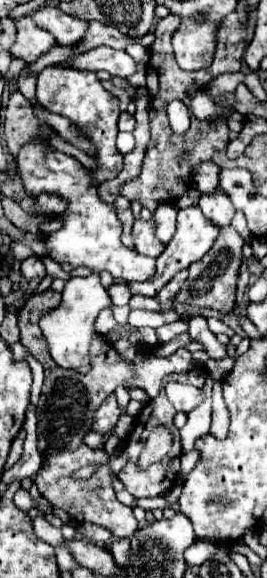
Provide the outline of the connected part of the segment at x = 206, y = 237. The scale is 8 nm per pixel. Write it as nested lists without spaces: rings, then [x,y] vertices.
[[[186,207],[178,211],[178,227],[176,227],[176,235],[172,237],[172,241],[166,245],[164,253],[156,259],[156,275],[150,281],[144,283],[130,283],[128,287],[132,289],[132,293],[140,293],[140,295],[148,295],[148,297],[156,297],[156,293],[174,277],[174,273],[178,273],[180,269],[186,269],[190,263],[200,261],[212,247],[212,243],[216,241],[216,237],[220,235],[220,227],[214,225],[210,219],[206,219],[198,207]]]

